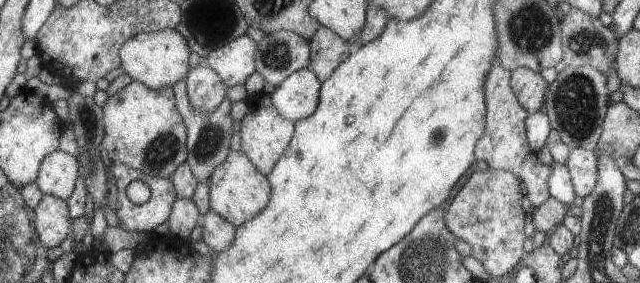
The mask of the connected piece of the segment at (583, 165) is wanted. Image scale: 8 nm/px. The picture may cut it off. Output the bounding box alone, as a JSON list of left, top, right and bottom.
[566,147,599,198]

